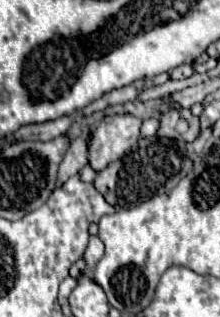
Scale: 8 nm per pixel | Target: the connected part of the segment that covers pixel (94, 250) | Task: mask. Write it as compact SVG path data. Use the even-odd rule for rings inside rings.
M91 237L91 239L89 239L89 247L87 247L85 255L83 255L83 259L87 261L87 273L95 269L97 261L103 257L103 251L105 251L103 241L101 241L99 237Z

